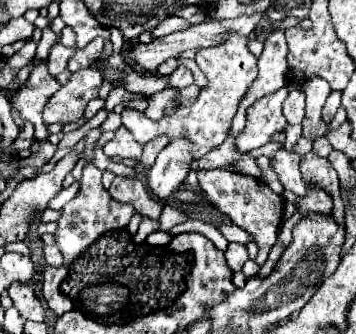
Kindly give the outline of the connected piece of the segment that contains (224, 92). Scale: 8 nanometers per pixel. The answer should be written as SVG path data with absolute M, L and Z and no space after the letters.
M227 32L223 34L223 40L209 48L197 48L195 54L197 66L207 76L207 86L201 88L197 100L189 106L177 106L173 114L163 116L161 120L151 120L141 110L125 108L121 114L123 126L135 136L137 142L145 144L157 134L167 134L169 138L191 138L193 142L193 158L201 158L209 150L217 148L231 128L231 120L237 112L237 104L251 86L251 82L257 76L257 58L247 48L247 36L239 32Z

